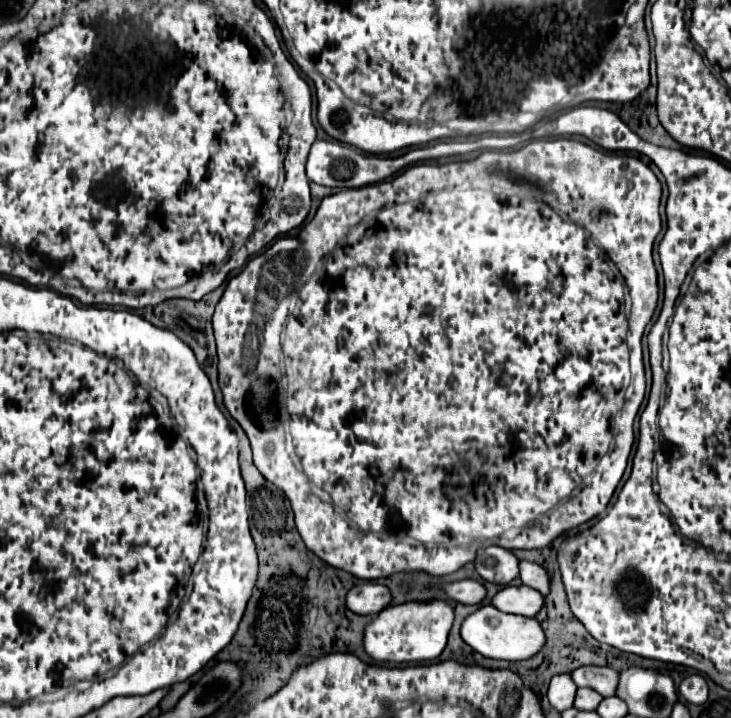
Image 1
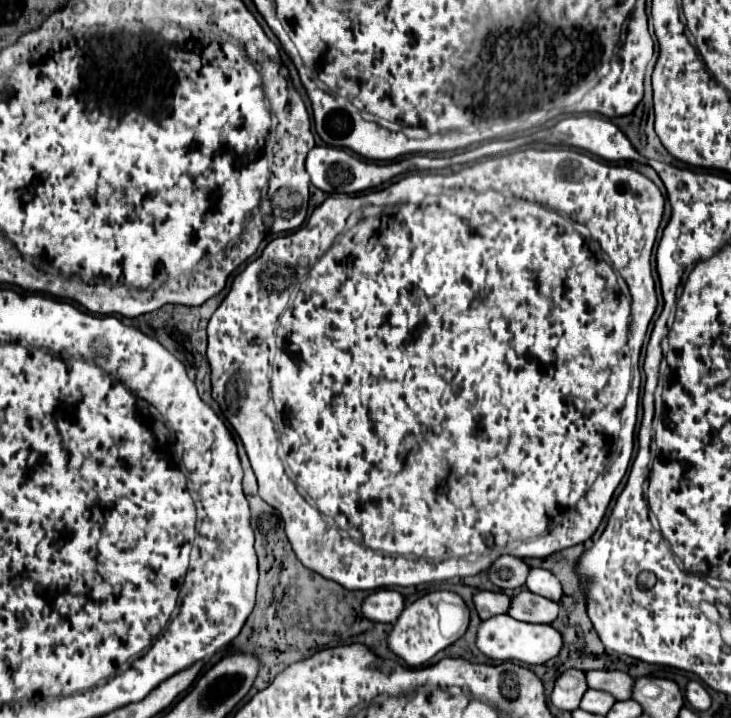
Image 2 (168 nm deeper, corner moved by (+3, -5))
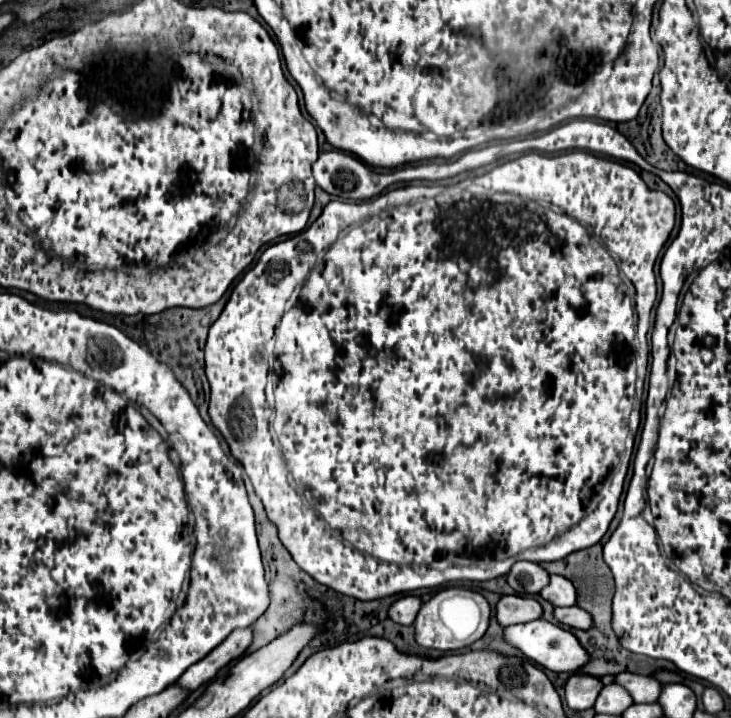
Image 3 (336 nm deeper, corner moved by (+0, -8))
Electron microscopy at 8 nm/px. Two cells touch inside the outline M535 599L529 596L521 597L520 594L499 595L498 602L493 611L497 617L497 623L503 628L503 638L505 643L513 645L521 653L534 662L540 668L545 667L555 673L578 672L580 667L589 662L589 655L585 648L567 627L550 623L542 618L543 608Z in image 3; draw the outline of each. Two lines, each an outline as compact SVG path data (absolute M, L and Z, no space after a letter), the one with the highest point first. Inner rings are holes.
M520 594L499 595L493 611L497 623L502 628L508 625L527 623L542 618L543 608L535 599Z
M544 618L528 621L527 623L508 625L503 628L502 637L502 639L505 639L505 643L519 649L527 660L534 662L540 668L545 667L545 669L557 674L565 671L573 674L589 662L590 656L587 651L579 643L577 637L567 630L567 627L550 623Z

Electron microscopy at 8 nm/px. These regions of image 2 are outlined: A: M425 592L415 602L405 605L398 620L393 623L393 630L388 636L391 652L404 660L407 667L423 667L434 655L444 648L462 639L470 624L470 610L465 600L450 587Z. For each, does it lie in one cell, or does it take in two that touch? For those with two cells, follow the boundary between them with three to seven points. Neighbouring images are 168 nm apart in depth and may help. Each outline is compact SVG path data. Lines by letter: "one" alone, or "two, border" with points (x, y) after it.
A: one

